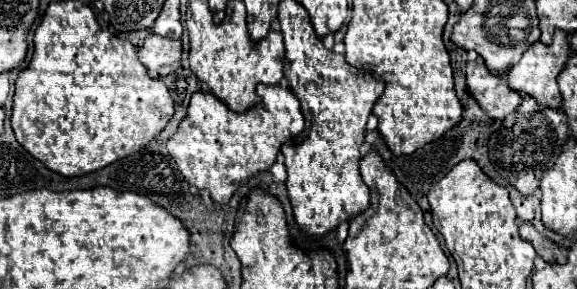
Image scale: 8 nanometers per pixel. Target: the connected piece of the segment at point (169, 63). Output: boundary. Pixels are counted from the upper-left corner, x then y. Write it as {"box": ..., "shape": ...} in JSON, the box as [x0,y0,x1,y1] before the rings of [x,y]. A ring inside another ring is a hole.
{"box":[138,33,182,75],"shape":[[[152,33],[138,49],[138,59],[150,73],[168,75],[180,67],[180,53],[182,43],[178,39],[160,37]]]}

